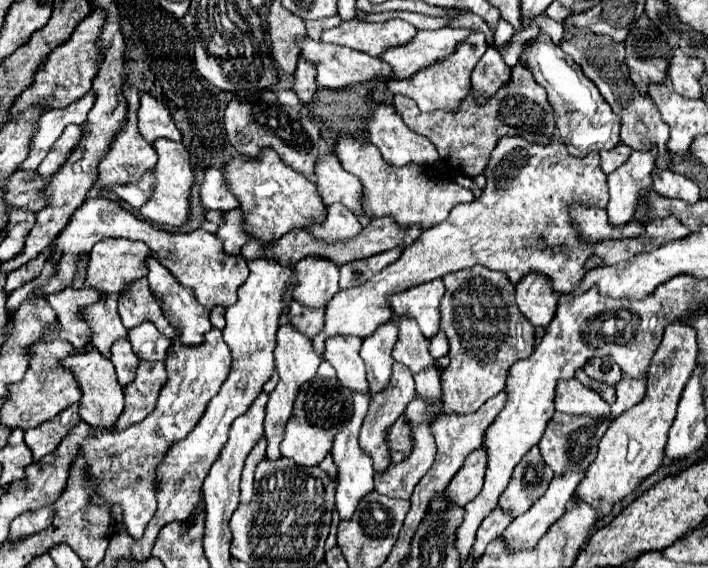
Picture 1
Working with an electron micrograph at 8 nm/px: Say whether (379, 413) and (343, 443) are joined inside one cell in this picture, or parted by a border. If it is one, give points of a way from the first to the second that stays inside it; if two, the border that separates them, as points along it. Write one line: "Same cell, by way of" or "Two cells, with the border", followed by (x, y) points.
Two cells, with the border (371, 397), (369, 412), (365, 415), (362, 427), (360, 428), (359, 443), (372, 457), (375, 471)

